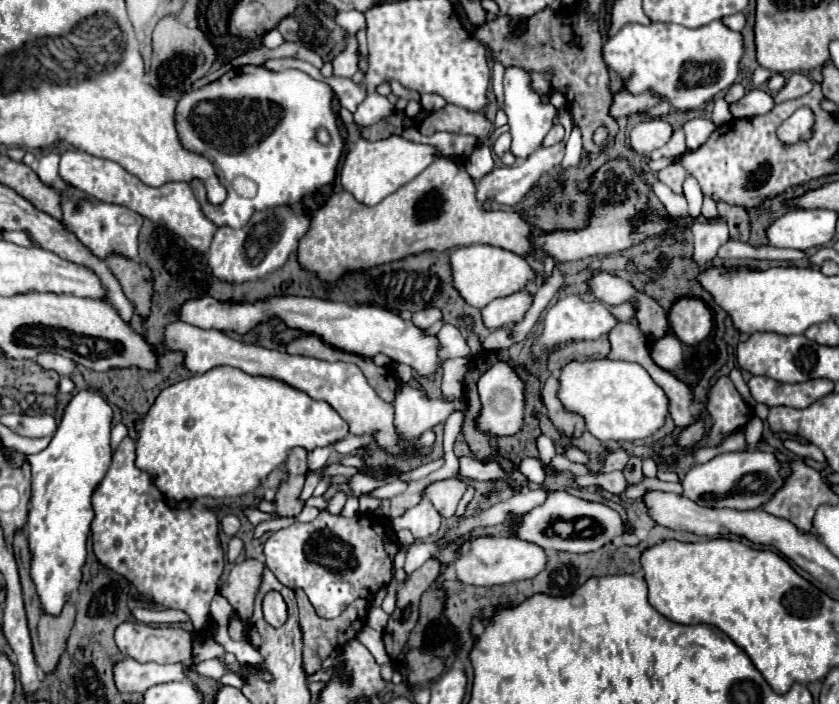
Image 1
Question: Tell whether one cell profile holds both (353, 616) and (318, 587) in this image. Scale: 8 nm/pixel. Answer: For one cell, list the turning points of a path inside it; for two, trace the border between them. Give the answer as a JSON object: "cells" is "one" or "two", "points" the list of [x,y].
{"cells":"two","points":[[294,591],[297,588],[304,590],[317,616],[326,619],[337,618],[355,600],[370,599]]}

